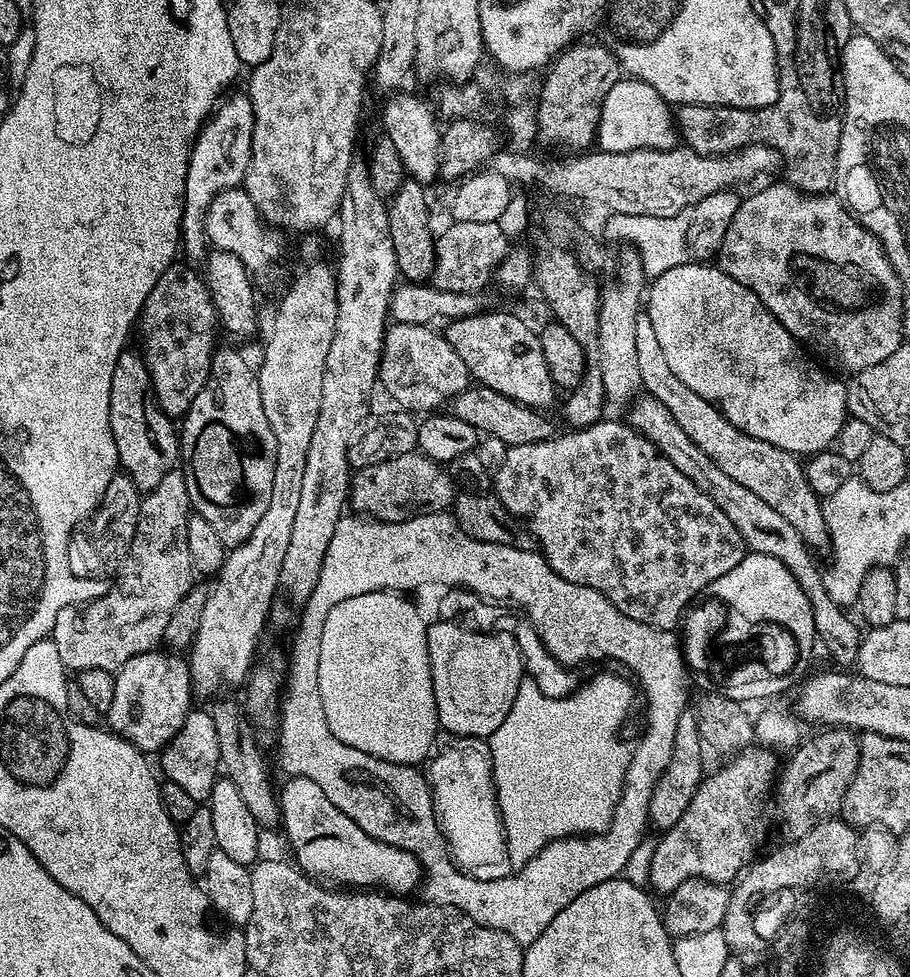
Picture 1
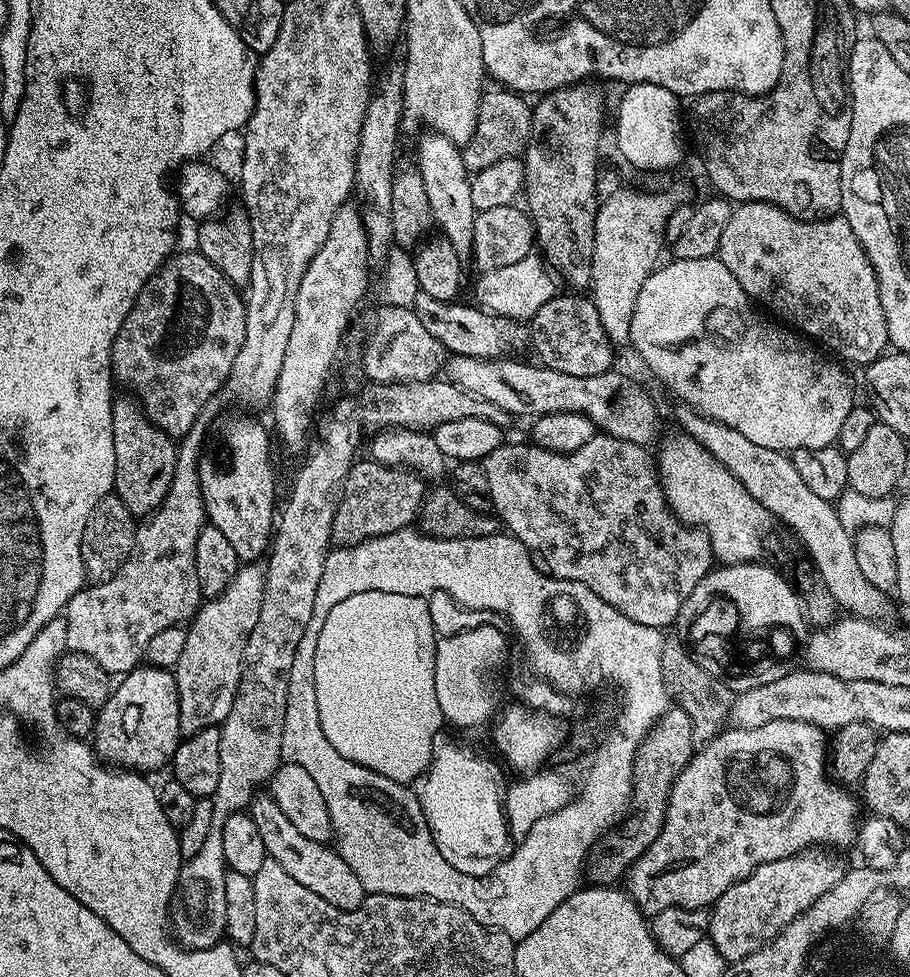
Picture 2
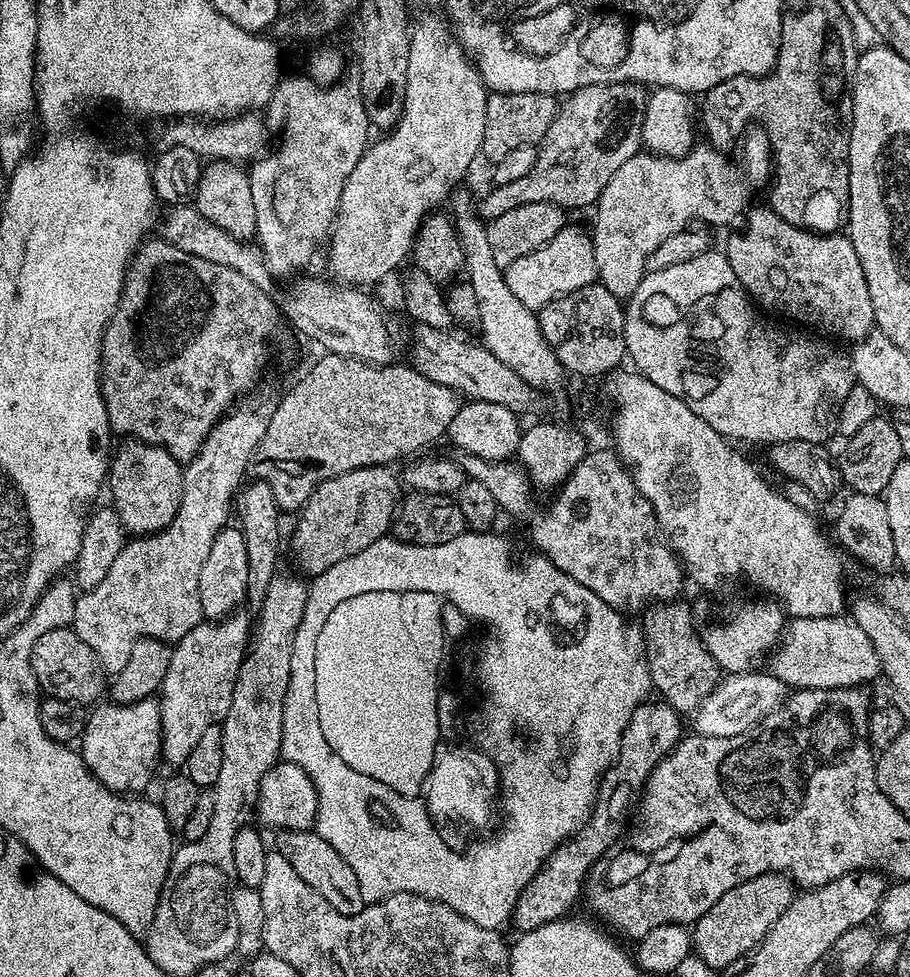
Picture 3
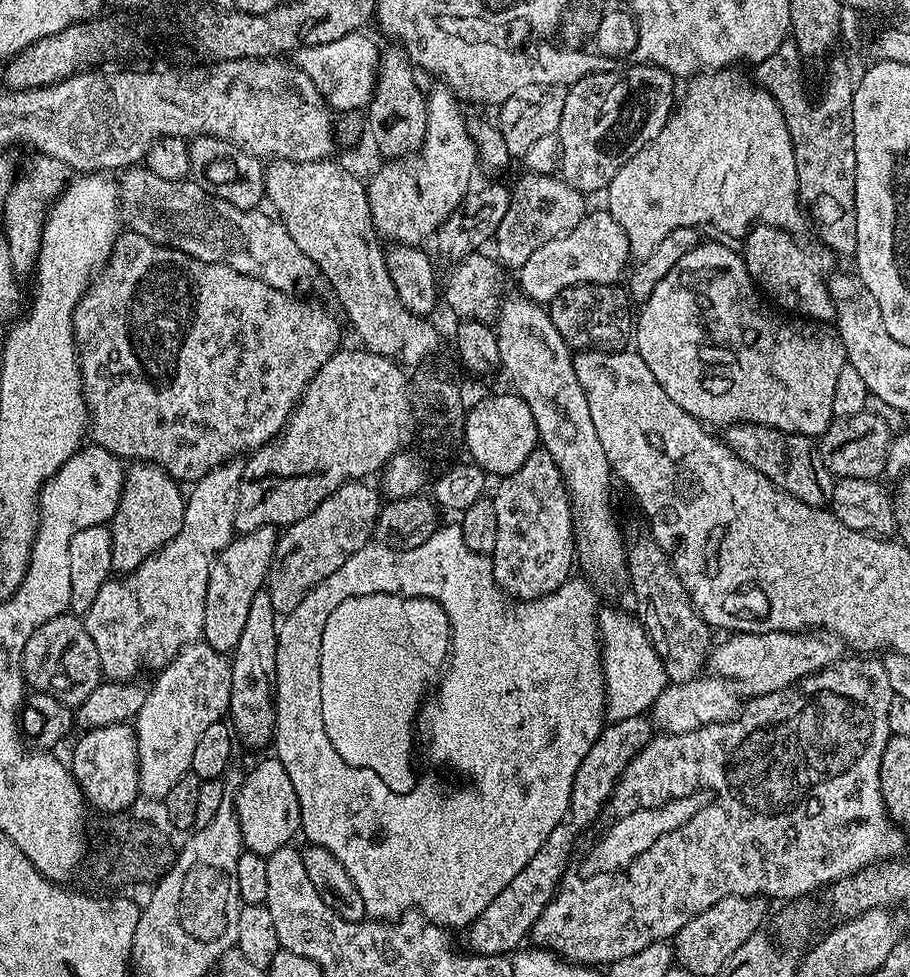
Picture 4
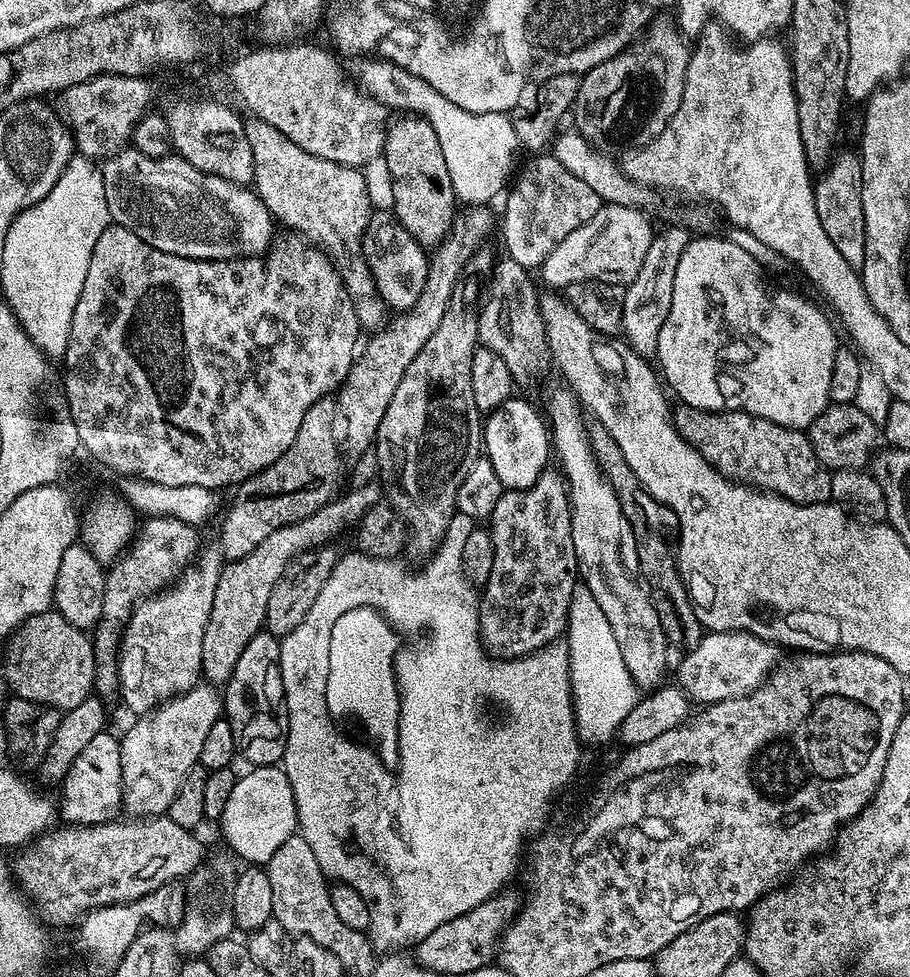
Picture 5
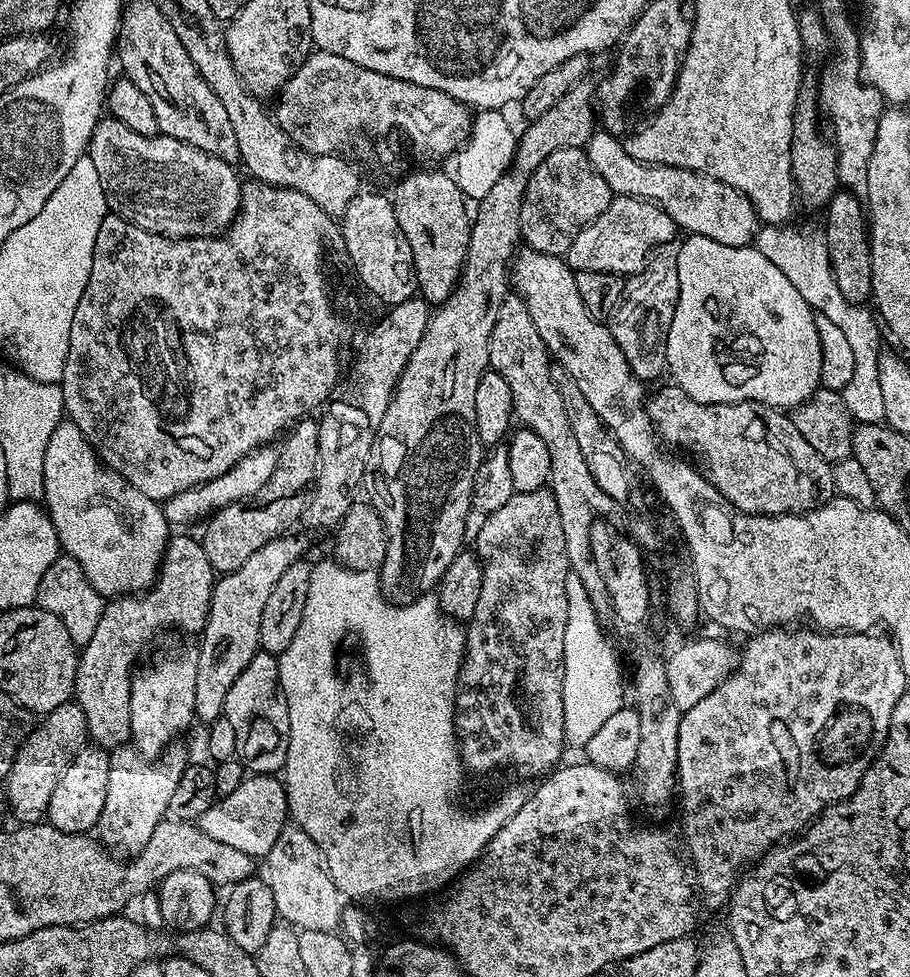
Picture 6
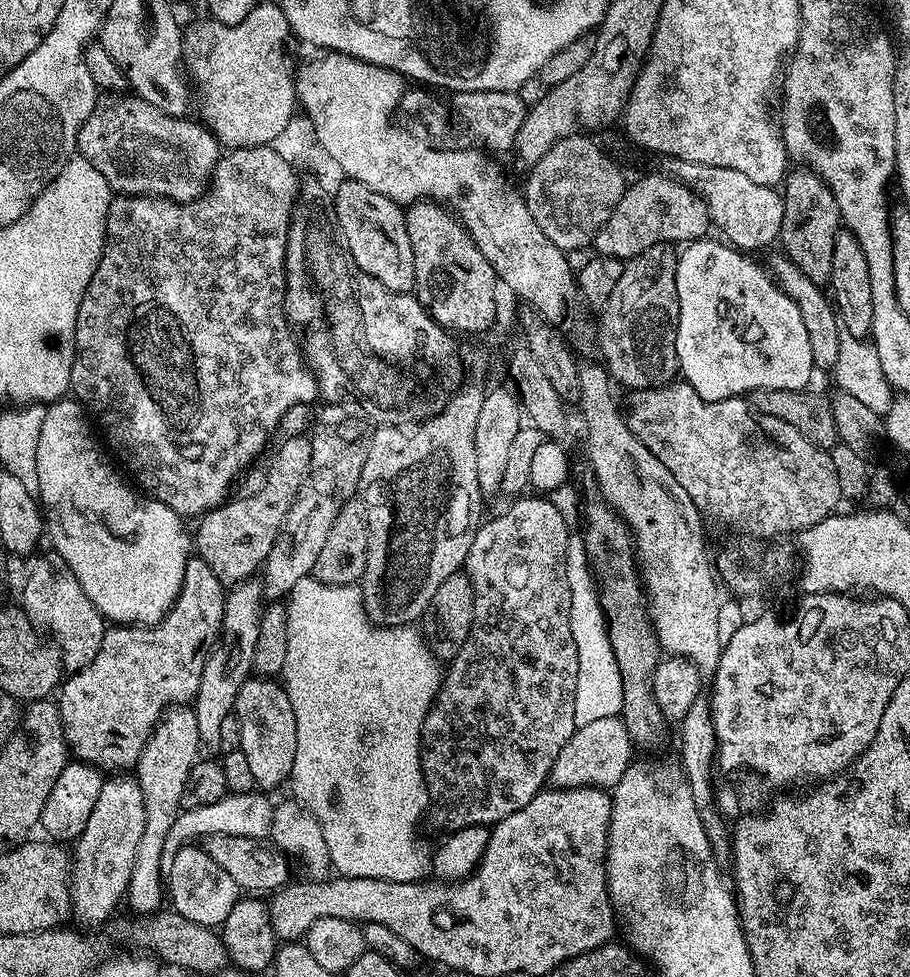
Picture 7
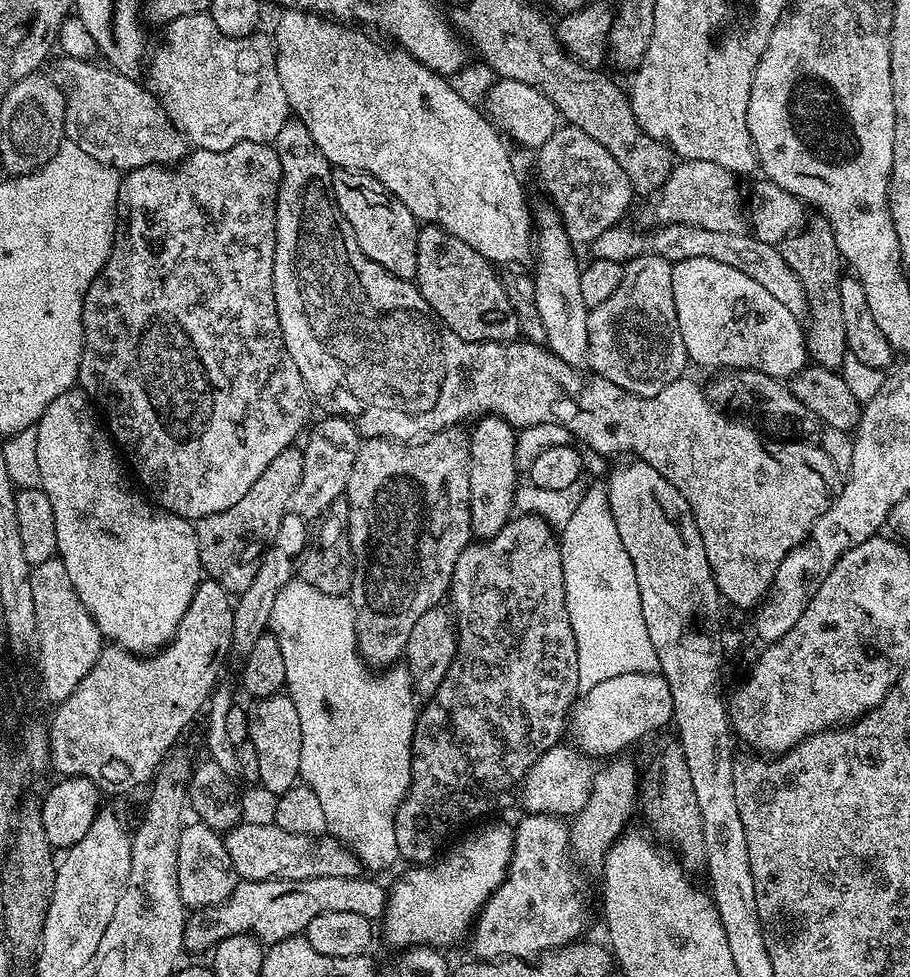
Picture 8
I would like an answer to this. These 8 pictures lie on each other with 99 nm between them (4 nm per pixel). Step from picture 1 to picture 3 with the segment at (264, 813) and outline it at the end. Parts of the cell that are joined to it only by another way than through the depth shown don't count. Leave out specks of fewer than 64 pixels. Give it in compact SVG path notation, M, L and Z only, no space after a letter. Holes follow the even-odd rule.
M280 830L275 836L275 851L280 852L282 858L286 858L290 866L294 866L298 878L302 878L302 882L306 882L310 890L318 890L318 894L322 894L322 898L326 898L326 902L330 902L330 906L338 910L338 914L360 916L362 910L365 911L364 895L358 886L358 874L350 870L350 862L346 862L346 858L342 858L342 854L338 854L338 850L334 850L334 846L326 842L326 838L322 838L315 830L307 832Z

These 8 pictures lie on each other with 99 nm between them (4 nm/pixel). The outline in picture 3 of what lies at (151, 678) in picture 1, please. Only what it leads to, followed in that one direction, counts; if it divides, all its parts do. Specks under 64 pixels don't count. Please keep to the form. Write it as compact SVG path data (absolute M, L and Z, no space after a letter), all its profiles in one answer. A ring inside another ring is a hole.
M159 699L133 704L104 703L87 713L84 733L78 741L80 757L86 762L90 774L94 774L94 778L98 778L98 782L102 782L102 786L110 791L121 794L143 793L143 788L151 782L156 772L156 763L159 765L162 760Z

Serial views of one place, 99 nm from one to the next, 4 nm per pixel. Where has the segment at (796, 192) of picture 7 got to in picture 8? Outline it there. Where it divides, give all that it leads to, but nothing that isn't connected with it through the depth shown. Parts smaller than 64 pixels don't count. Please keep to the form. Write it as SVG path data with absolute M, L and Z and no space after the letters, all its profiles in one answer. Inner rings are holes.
M816 214L813 217L800 231L781 240L778 247L790 270L794 270L798 276L798 282L802 282L802 290L806 290L810 321L806 328L806 347L811 363L823 364L825 368L836 370L841 367L844 357L849 355L846 329L842 323L842 298L838 295L842 261L838 242L834 242L835 230L823 216Z

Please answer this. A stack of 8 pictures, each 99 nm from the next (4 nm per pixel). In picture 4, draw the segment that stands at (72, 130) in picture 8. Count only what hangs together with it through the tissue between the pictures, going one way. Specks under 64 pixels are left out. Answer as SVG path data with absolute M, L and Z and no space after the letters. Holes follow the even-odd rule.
M147 166L123 169L119 176L120 219L126 225L127 231L146 238L150 243L173 248L202 262L225 264L242 274L254 277L255 280L266 282L279 292L296 294L299 288L304 288L312 279L317 279L316 263L306 258L302 250L298 250L298 242L294 242L294 238L290 238L279 219L273 218L267 211L264 213L264 210L235 208L225 200L216 199L195 179L166 182L166 178L158 178L158 174L154 174Z

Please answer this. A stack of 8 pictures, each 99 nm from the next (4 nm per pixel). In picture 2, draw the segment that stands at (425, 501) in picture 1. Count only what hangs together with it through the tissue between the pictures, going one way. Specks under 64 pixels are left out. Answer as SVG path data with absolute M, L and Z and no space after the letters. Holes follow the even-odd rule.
M371 458L357 459L344 480L344 491L332 523L332 538L337 545L360 544L375 536L385 536L412 528L417 523L426 495L425 477L409 468L391 468Z

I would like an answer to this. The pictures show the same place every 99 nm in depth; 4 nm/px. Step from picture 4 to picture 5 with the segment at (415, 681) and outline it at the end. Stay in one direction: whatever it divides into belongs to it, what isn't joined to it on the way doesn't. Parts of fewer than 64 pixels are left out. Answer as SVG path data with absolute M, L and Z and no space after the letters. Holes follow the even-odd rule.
M357 606L347 608L336 616L336 620L332 621L332 628L329 628L328 634L328 650L327 650L327 665L324 668L324 693L321 696L324 699L324 708L326 714L334 724L334 730L338 730L338 734L342 734L342 738L346 738L346 742L354 742L354 746L362 746L374 758L378 757L382 762L382 768L391 776L398 776L402 762L402 718L404 717L403 701L400 696L399 688L396 682L395 675L395 660L398 658L406 658L409 653L415 652L414 642L408 632L396 631L388 623L387 620L380 614L374 606Z

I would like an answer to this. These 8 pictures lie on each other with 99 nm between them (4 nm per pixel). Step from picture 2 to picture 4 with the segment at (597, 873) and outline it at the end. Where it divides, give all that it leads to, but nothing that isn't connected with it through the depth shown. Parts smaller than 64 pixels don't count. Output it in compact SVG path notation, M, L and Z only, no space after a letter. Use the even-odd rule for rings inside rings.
M625 716L609 723L600 737L590 748L590 754L582 760L582 766L578 766L578 774L574 774L574 786L570 790L570 806L564 816L564 823L559 824L542 842L538 854L530 858L530 862L516 875L514 882L486 906L482 914L472 924L468 925L466 935L471 951L477 956L501 956L512 954L521 947L523 940L529 939L534 922L546 910L546 906L552 901L552 896L560 887L560 880L570 867L573 859L572 847L580 836L583 828L588 828L600 816L600 811L606 808L611 801L612 791L620 781L620 776L630 766L634 757L652 741L654 725L651 719L644 716Z

